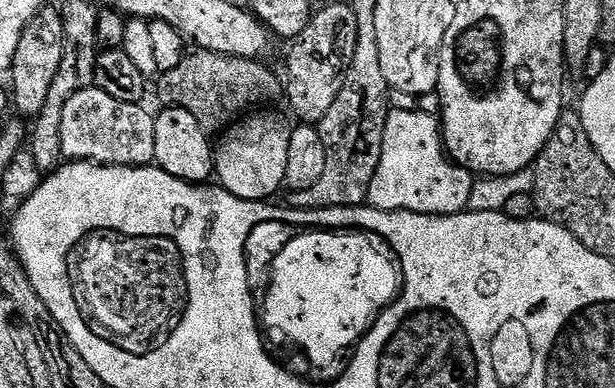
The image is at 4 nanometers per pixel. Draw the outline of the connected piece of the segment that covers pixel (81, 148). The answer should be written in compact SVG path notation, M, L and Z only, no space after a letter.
M92 88L77 92L65 104L65 113L61 115L61 150L64 159L73 162L98 162L101 166L150 166L155 160L153 132L155 120L152 111L142 110L138 102L113 100L109 92Z

